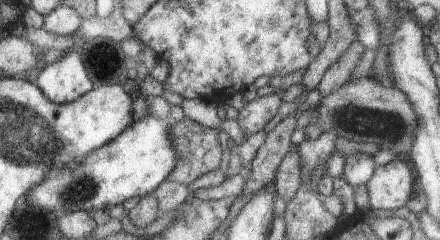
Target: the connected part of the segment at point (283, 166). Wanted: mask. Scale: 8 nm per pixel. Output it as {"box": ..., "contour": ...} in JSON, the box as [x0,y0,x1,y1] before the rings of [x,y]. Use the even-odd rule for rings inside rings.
{"box":[274,144,302,203],"contour":[[[292,144],[291,150],[287,152],[287,156],[281,162],[276,173],[276,180],[274,181],[275,188],[280,192],[281,198],[289,203],[295,196],[295,190],[302,182],[301,173],[301,158],[299,148]]]}

